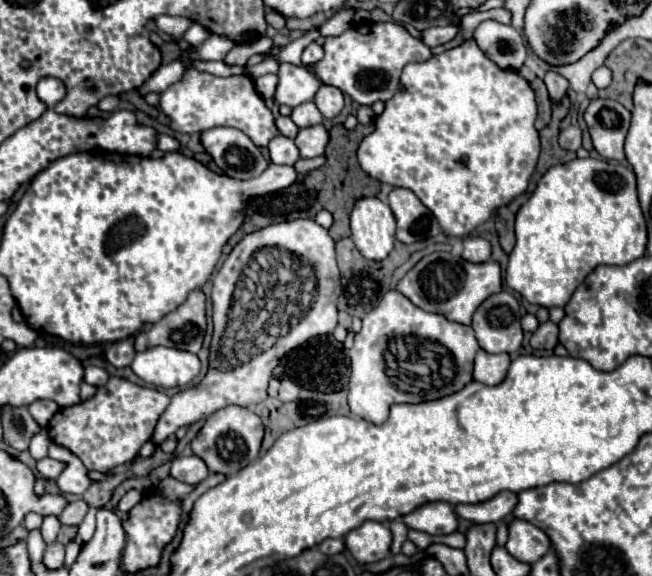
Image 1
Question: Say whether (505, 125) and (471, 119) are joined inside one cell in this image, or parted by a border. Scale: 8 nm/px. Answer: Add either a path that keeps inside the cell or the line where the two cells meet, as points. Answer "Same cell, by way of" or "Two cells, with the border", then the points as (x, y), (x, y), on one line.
Same cell, by way of (492, 120), (486, 128)

